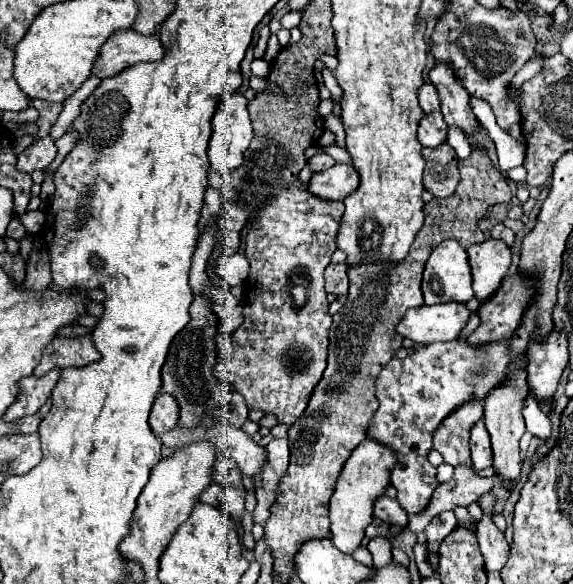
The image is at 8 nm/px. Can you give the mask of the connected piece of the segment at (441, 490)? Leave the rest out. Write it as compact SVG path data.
M457 466L455 474L449 482L443 482L435 488L433 500L429 502L429 508L425 512L419 512L417 516L409 516L409 528L415 532L425 530L425 526L441 512L453 510L457 506L469 506L481 498L491 486L503 486L503 481L499 476L493 475L491 478L479 478L473 468L467 466Z

